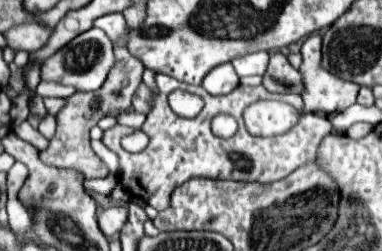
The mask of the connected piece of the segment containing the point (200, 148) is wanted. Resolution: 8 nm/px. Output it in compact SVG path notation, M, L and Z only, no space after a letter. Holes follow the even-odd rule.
M156 74L156 84L158 84L160 94L154 98L154 106L148 112L146 122L140 128L142 132L148 134L150 144L140 154L126 152L120 146L120 138L134 132L134 128L130 128L130 126L114 126L114 128L106 130L104 144L120 156L120 172L122 172L120 180L130 188L132 196L142 198L148 206L156 208L158 212L168 210L170 196L176 190L176 186L182 186L184 182L188 182L192 178L244 180L244 182L260 182L260 184L270 184L270 182L282 180L290 172L294 172L298 166L312 160L316 156L316 150L318 150L324 134L330 132L330 122L326 122L324 118L320 118L316 114L308 114L308 112L302 112L298 124L292 130L288 130L284 136L278 136L278 138L254 138L246 130L242 112L248 104L258 102L258 100L300 100L300 96L296 96L296 94L272 94L264 86L238 86L236 90L232 90L232 94L212 96L202 86L188 86L184 82L174 80L168 74ZM176 88L202 96L204 108L196 118L192 118L192 120L180 118L168 106L168 94ZM220 112L232 114L238 120L238 132L228 140L216 138L210 132L210 118Z

